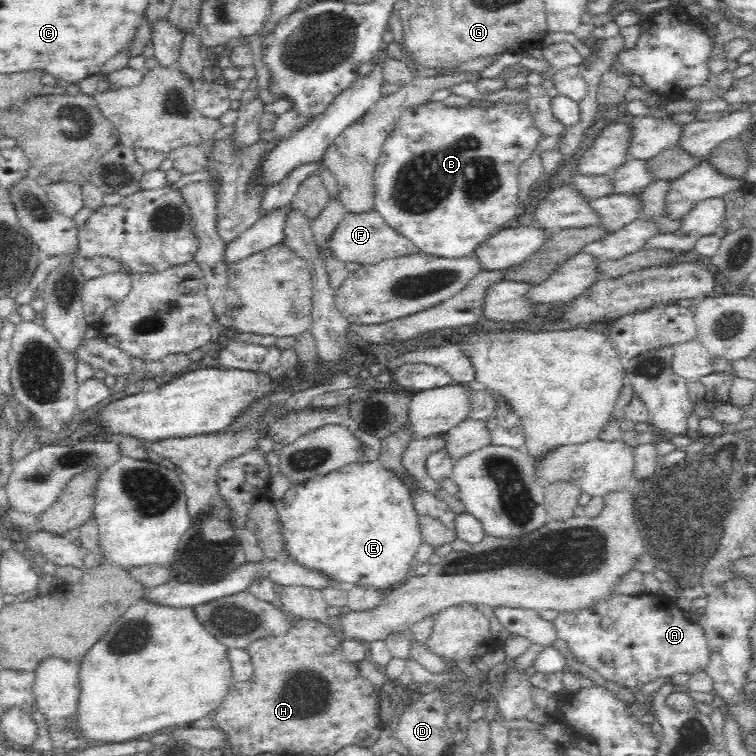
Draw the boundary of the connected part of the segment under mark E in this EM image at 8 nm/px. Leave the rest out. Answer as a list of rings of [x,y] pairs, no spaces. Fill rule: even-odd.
[[[356,459],[326,476],[292,484],[282,498],[272,503],[280,517],[288,554],[294,555],[304,565],[330,573],[355,586],[372,585],[384,591],[401,584],[411,575],[411,561],[424,542],[421,519],[414,508],[410,489],[395,472],[384,468],[379,459],[372,462]]]

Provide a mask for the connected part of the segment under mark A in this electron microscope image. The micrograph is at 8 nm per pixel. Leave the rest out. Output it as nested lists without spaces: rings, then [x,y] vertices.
[[[660,592],[635,595],[608,593],[586,608],[560,612],[553,623],[558,627],[560,637],[568,644],[578,662],[592,668],[599,678],[618,681],[636,690],[656,678],[672,677],[675,674],[691,675],[704,670],[710,658],[703,626],[687,617],[687,613],[676,605],[676,598]]]

